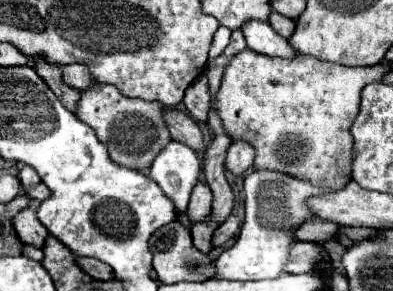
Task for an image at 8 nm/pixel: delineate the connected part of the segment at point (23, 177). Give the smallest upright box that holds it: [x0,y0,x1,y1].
[18,166,40,188]

